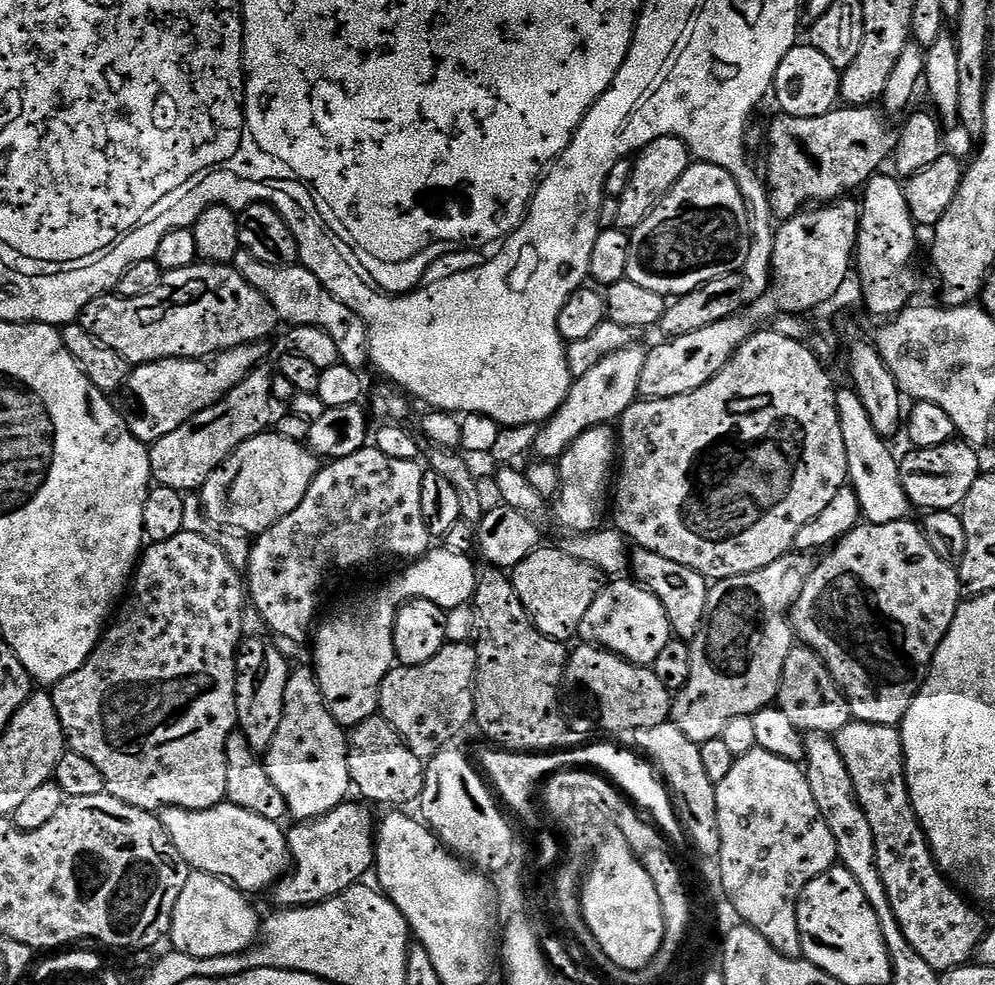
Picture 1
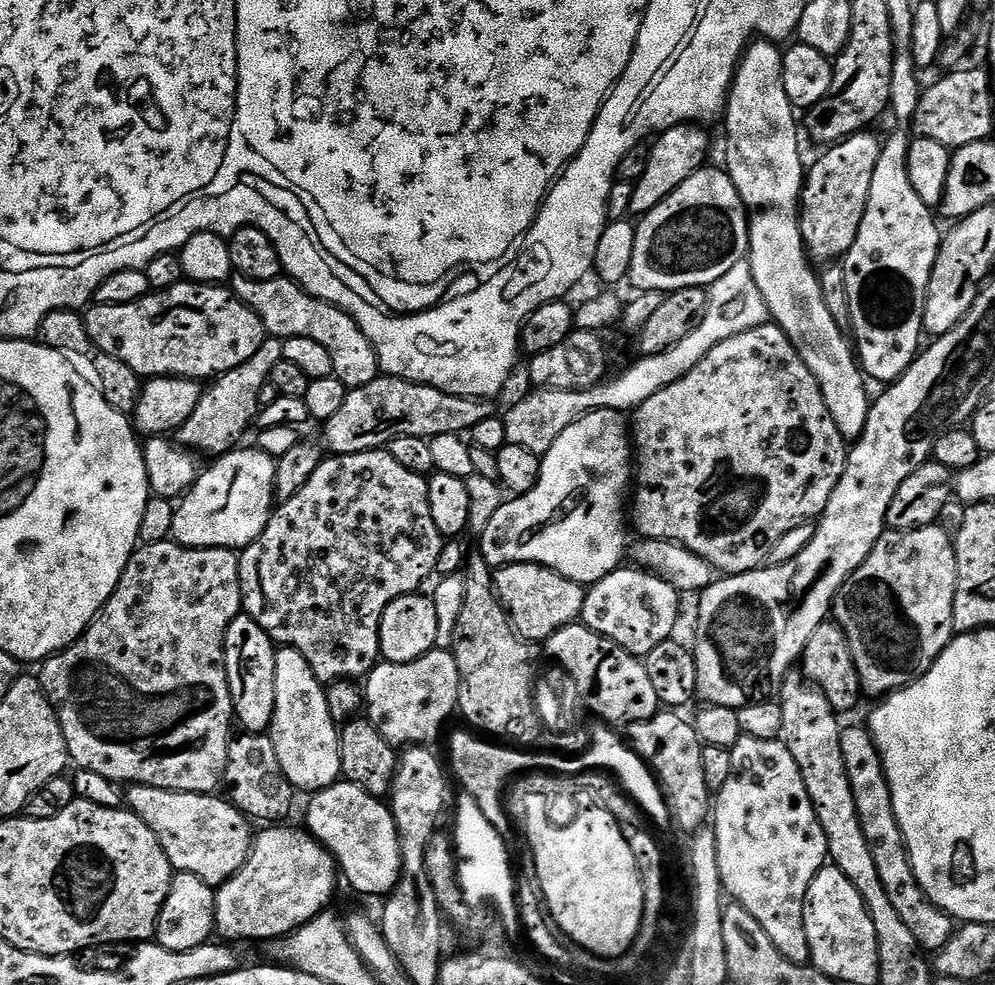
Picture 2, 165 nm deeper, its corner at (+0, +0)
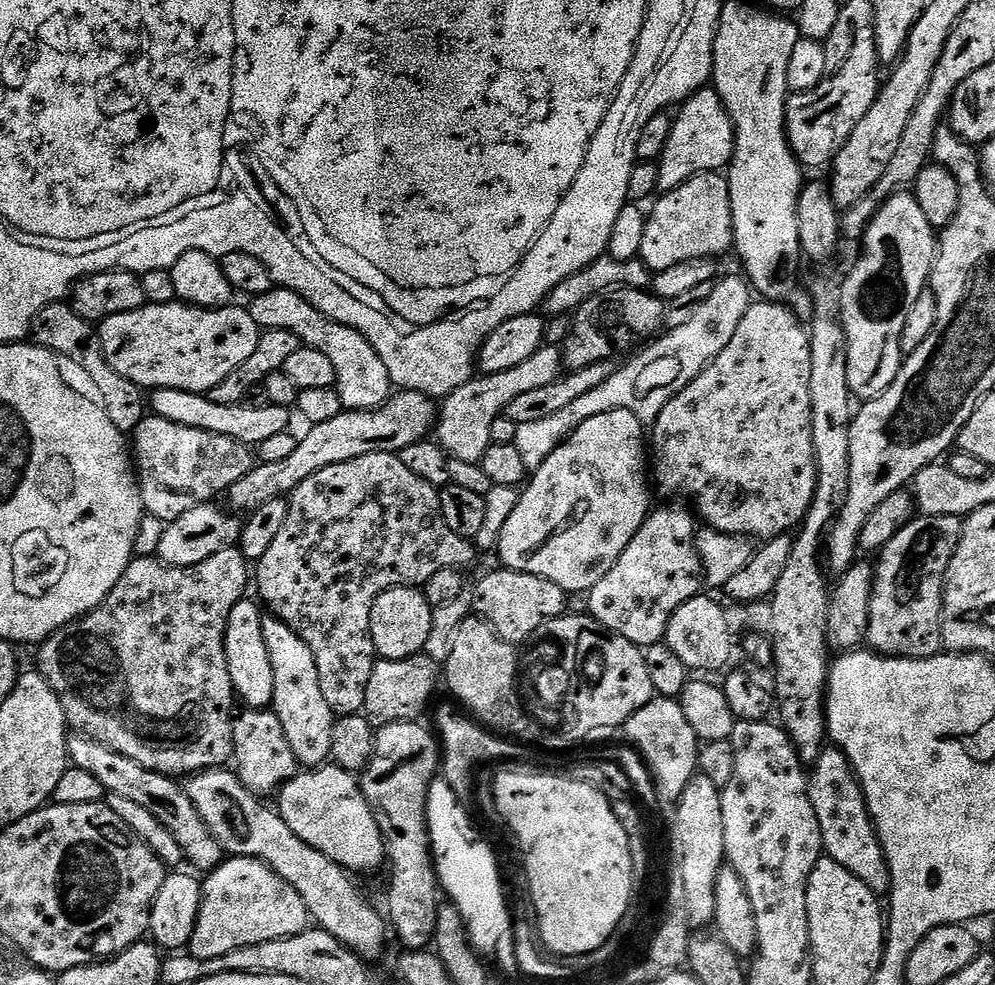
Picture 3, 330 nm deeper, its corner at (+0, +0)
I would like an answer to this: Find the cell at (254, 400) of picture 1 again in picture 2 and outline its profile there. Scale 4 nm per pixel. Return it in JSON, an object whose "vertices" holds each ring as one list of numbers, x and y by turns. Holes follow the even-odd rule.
{"vertices":[[279,338,265,339,264,345,242,366,224,373,205,391,204,397,198,402,198,410,186,418,180,427,178,444,181,448,191,450,193,453,205,452,208,458,219,458,226,452,231,452,241,443,244,431,257,419,262,407,260,395,270,384,270,377,274,366,284,358,284,341]]}

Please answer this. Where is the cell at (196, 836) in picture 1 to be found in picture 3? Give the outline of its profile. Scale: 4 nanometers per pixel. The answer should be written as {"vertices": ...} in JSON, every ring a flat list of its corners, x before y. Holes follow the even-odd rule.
{"vertices":[[73,735,69,739,68,759,71,767,81,768,94,774,94,778,102,782,105,793,113,792,122,798,130,798,130,802,150,810,150,814,154,814,154,818,158,818,158,822,162,822,165,830,178,842,178,846,184,852,184,860,192,863,191,867,197,873,210,873,225,859,226,853,220,849,218,842,210,834,198,812,194,810,194,804,190,802,187,791,181,785,179,788,176,785,179,783,173,777,163,776,154,770,146,770,138,766,138,762,85,736]]}

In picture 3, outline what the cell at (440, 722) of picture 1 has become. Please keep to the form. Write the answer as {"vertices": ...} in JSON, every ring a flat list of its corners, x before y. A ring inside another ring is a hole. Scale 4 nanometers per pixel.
{"vertices":[[421,654,411,656,409,660,381,660,377,659,374,670,370,674,370,686,366,686,366,702,362,712,368,717,373,726,397,724,400,720,415,721,424,712,424,707,432,700,432,691,438,684,438,668,427,656]]}

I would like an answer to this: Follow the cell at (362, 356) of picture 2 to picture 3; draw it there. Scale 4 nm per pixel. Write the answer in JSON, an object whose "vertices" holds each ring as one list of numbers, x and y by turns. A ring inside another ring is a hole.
{"vertices":[[274,286,266,294,251,297,247,310,262,330,269,332,286,330,297,336,301,345,322,350,322,354,330,358,336,375,335,390,338,398,342,398,342,406,345,410,369,412,383,406,389,396,393,395,394,385,390,374,382,358,378,358,374,346,370,346,368,339,358,330,331,320,294,290]]}

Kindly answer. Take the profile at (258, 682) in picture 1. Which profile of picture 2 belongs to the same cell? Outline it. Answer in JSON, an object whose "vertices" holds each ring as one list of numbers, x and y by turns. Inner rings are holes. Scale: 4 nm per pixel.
{"vertices":[[247,614,234,618,224,639,224,657,228,660,228,681,232,711,239,727,246,732,267,733,272,727,276,706,276,654,278,648]]}

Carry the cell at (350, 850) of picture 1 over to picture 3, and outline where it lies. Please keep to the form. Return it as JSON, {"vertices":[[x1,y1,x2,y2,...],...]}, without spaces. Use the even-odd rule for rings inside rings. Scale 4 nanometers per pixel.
{"vertices":[[233,856,225,859,214,871,203,877,200,889,200,913,186,952,187,955,199,960,222,958,222,954,230,954,230,950,235,948,258,946,258,942,274,942,278,938,290,938,294,934,307,932,309,927,308,907,306,902,302,902,302,894,298,894,294,886,287,884,263,860]]}

